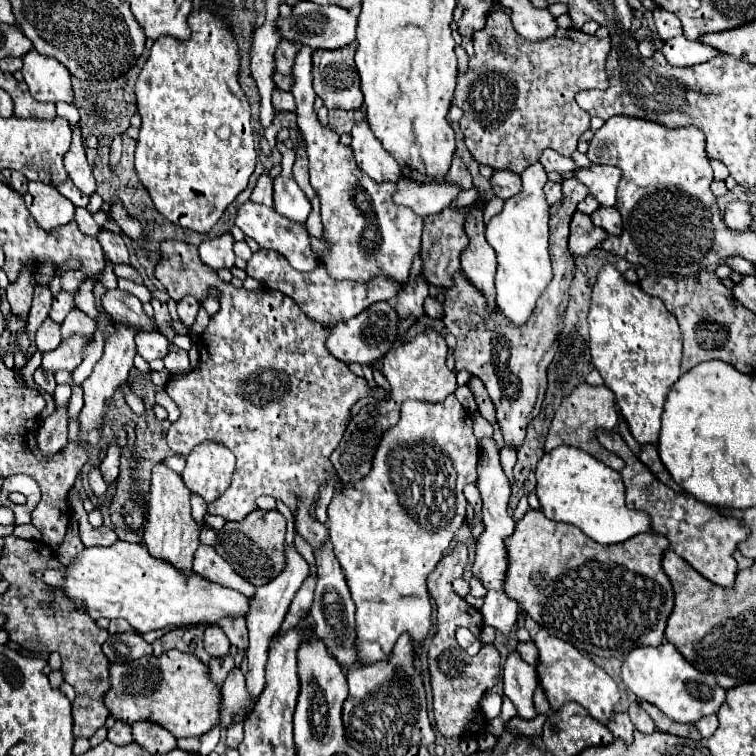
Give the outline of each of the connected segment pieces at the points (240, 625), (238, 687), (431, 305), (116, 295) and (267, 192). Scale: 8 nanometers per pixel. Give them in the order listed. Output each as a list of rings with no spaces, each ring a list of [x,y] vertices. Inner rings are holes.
[[[223,619],[223,623],[215,623],[219,625],[225,635],[229,637],[229,641],[233,645],[237,645],[239,651],[245,653],[247,649],[247,627],[245,627],[245,619]]]
[[[237,665],[229,671],[229,675],[227,675],[227,679],[225,679],[221,689],[223,689],[223,707],[221,707],[223,719],[221,719],[221,727],[227,729],[227,725],[231,723],[231,717],[235,713],[245,711],[245,707],[249,707],[249,699],[251,699],[247,689],[245,689],[245,677],[243,677],[243,673],[241,673],[241,669]]]
[[[427,297],[425,299],[425,313],[431,317],[431,319],[443,319],[443,305],[433,299],[433,297]]]
[[[121,289],[105,291],[105,295],[101,297],[101,305],[117,321],[139,325],[141,331],[145,333],[153,329],[153,319],[145,315],[141,301],[127,291],[121,291]]]
[[[263,173],[257,179],[257,185],[251,193],[251,201],[255,203],[265,203],[269,207],[273,207],[273,179],[269,177],[269,173]]]

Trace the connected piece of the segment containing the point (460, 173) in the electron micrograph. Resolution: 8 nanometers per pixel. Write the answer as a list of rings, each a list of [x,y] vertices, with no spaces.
[[[455,157],[453,163],[451,163],[451,169],[449,169],[449,173],[447,173],[447,183],[449,183],[449,185],[459,185],[461,189],[471,189],[471,187],[473,187],[471,175],[469,175],[465,163],[463,163],[459,157]]]

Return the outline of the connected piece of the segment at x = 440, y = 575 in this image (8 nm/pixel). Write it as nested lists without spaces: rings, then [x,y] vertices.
[[[457,543],[455,549],[447,557],[443,557],[427,577],[427,587],[431,597],[435,599],[435,609],[437,609],[435,635],[429,647],[429,675],[433,685],[437,729],[445,737],[461,737],[469,725],[481,725],[481,727],[487,725],[479,709],[479,701],[487,689],[497,685],[501,673],[499,653],[493,645],[483,645],[483,649],[475,657],[469,657],[455,641],[455,631],[459,627],[469,627],[469,631],[473,631],[475,635],[479,635],[483,629],[481,613],[475,607],[467,605],[465,599],[461,599],[451,587],[451,583],[463,575],[465,565],[467,565],[467,545]]]

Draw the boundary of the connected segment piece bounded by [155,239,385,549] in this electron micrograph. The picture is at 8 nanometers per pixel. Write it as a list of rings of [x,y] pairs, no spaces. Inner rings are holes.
[[[167,239],[161,241],[159,251],[161,261],[155,265],[155,277],[163,283],[163,287],[175,303],[181,301],[187,295],[187,291],[195,291],[191,295],[197,301],[203,301],[211,289],[219,293],[221,303],[221,309],[211,317],[209,327],[197,341],[199,365],[193,373],[167,385],[169,397],[181,409],[181,417],[167,431],[169,447],[175,453],[187,457],[191,449],[203,441],[217,441],[227,445],[237,457],[231,487],[219,499],[215,499],[215,503],[207,505],[207,513],[221,515],[227,521],[239,521],[257,509],[255,499],[259,495],[271,495],[283,501],[293,511],[299,535],[313,549],[319,549],[329,535],[325,525],[311,519],[309,509],[313,507],[319,487],[327,481],[325,469],[331,469],[329,455],[343,437],[345,421],[349,417],[351,407],[361,397],[383,397],[385,391],[381,387],[377,391],[371,391],[365,379],[351,373],[351,369],[345,363],[333,359],[325,349],[325,327],[311,321],[291,297],[273,289],[237,289],[231,283],[221,281],[217,271],[207,267],[199,259],[195,245]]]

